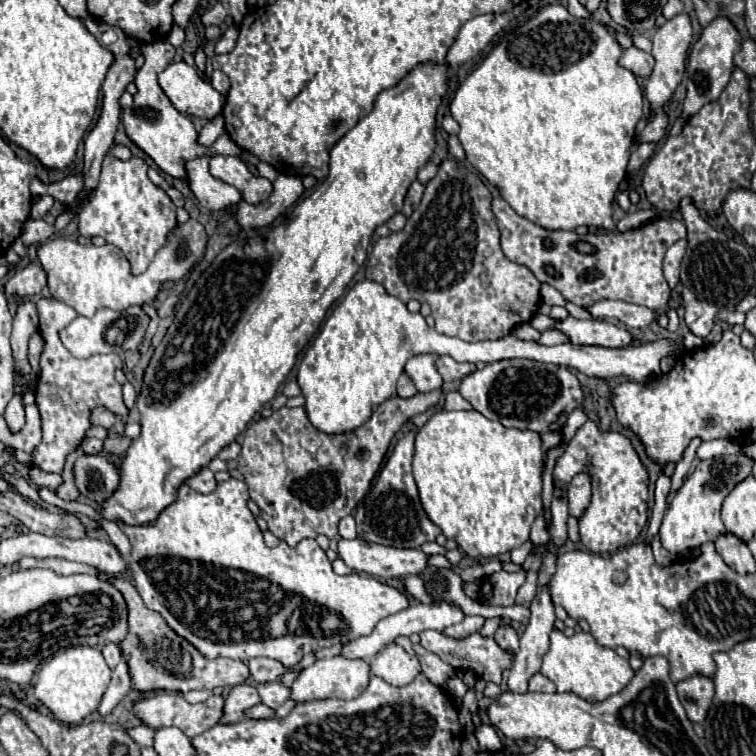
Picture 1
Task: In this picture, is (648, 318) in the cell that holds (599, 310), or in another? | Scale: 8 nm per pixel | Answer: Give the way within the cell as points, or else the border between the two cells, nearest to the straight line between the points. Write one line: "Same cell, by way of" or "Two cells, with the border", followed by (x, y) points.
Same cell, by way of (623, 306)

